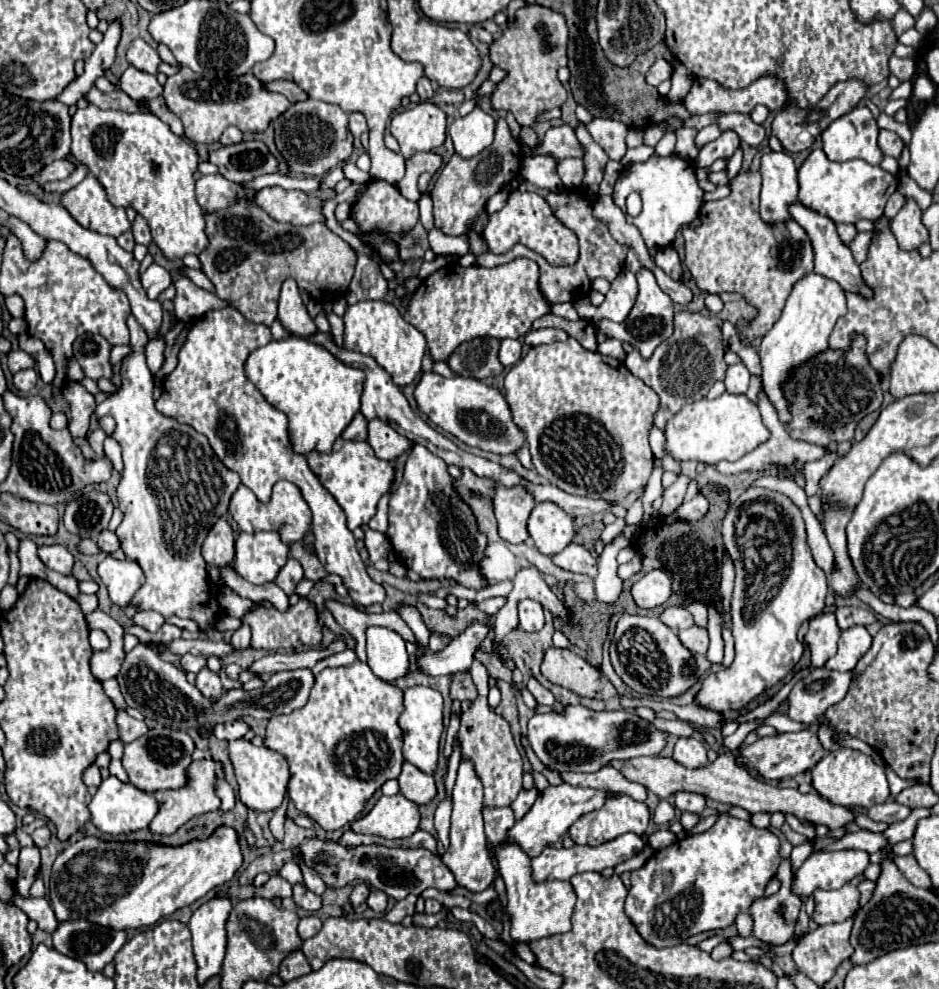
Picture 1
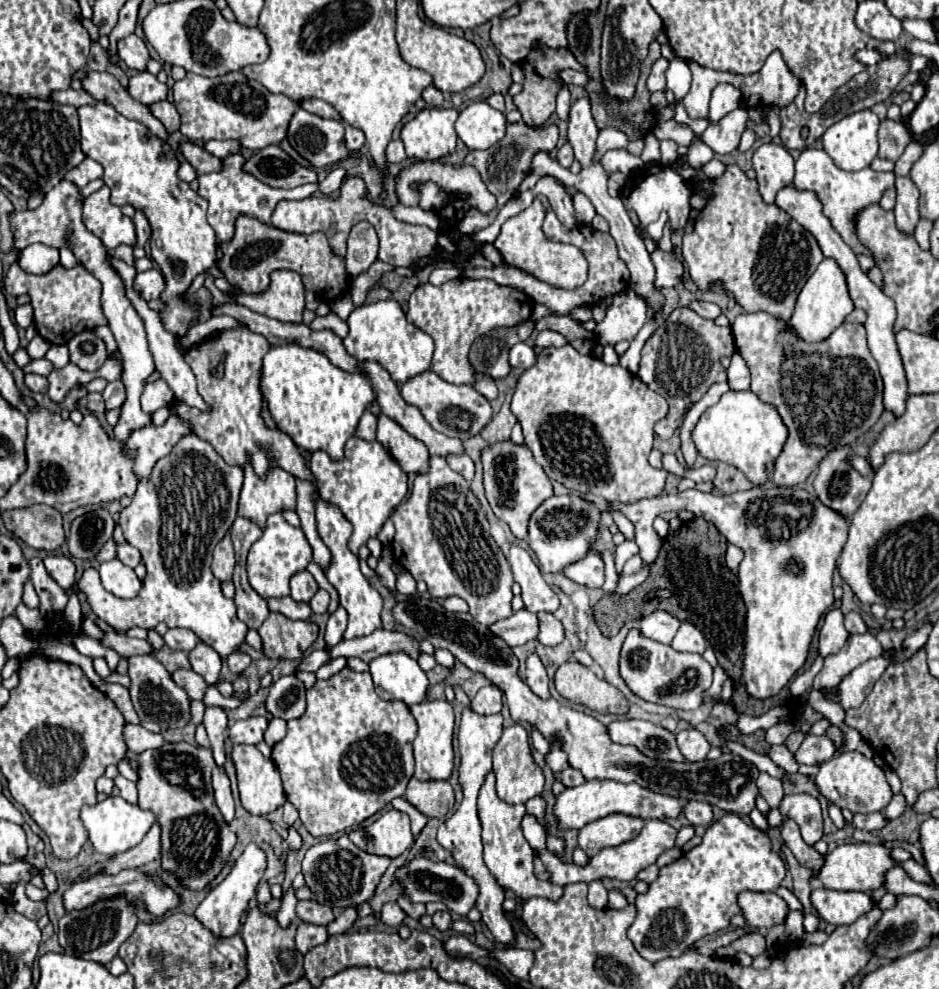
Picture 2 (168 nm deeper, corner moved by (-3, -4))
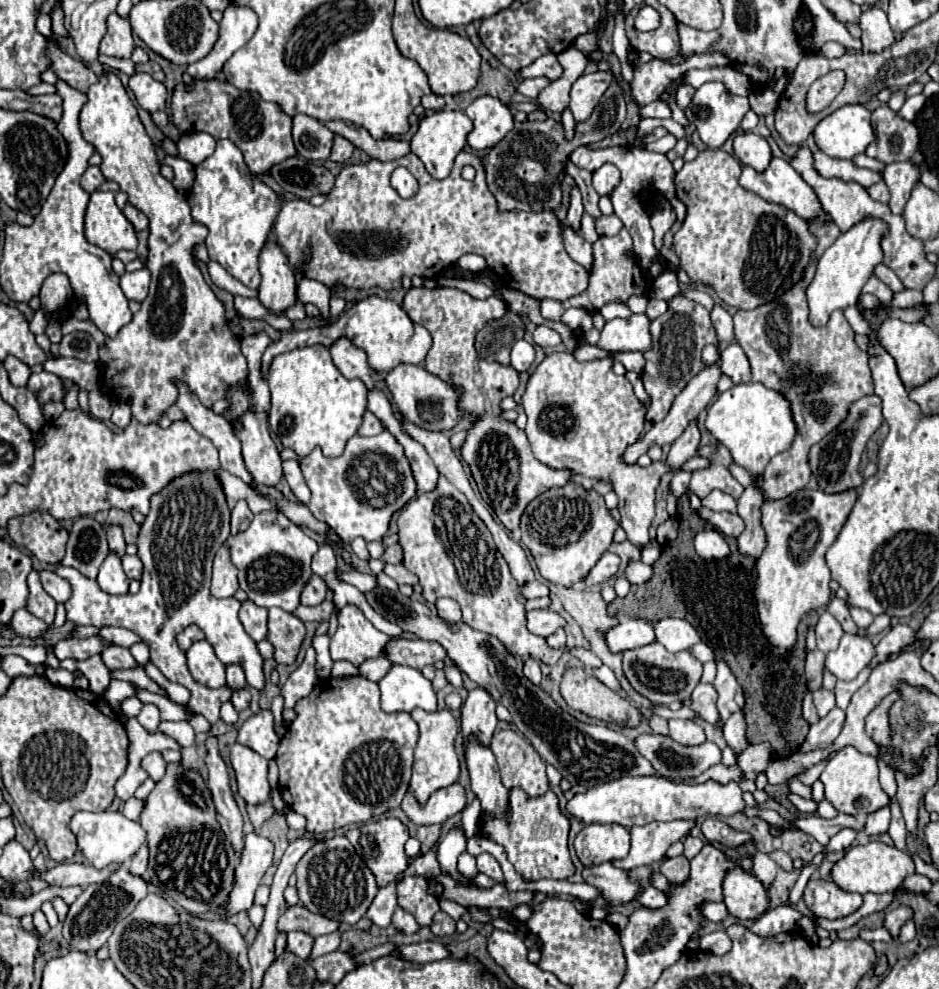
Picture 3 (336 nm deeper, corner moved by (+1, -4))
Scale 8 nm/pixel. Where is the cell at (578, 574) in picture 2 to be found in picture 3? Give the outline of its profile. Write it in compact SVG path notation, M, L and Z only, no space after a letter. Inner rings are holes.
M605 552L605 554L597 560L597 564L589 570L589 574L583 578L583 584L585 584L585 586L605 584L607 580L611 580L611 578L615 576L619 564L621 564L619 556L615 556L615 554L611 554L611 552Z

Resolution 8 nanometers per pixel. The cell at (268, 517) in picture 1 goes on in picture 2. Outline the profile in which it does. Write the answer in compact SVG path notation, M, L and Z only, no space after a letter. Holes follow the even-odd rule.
M245 464L243 472L245 480L239 498L239 516L245 516L265 528L271 512L295 508L295 478L289 472L283 472L283 468L271 468L271 472L267 472L267 480L259 480L251 464Z

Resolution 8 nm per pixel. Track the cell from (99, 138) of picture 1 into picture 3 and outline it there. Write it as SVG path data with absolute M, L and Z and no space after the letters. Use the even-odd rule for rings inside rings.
M105 74L99 78L97 84L93 84L87 92L87 104L81 110L79 116L81 134L83 138L95 146L95 150L101 154L101 172L105 180L113 180L119 184L119 190L129 196L129 202L139 208L151 222L149 230L149 258L147 268L151 270L151 288L149 296L143 300L141 310L133 314L131 324L123 326L119 330L119 336L115 340L107 338L107 346L99 350L101 364L105 366L103 374L103 386L107 388L119 388L119 390L107 390L115 398L127 402L133 410L133 416L139 422L157 422L159 416L165 412L167 406L175 402L177 388L173 386L173 380L183 380L189 384L191 392L199 396L199 400L205 406L213 406L217 400L221 400L231 384L237 384L239 380L245 380L247 376L247 362L245 356L239 350L239 338L231 334L227 328L227 320L223 314L223 304L215 298L213 290L205 284L199 266L195 264L193 250L195 246L203 244L207 238L207 228L193 220L191 208L187 204L187 198L175 190L175 186L161 176L159 160L155 154L153 140L147 136L145 126L141 124L135 106L131 104L121 80L115 74Z

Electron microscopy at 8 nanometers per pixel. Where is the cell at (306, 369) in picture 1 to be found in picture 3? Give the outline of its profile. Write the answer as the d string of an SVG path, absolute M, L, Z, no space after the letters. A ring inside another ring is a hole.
M321 344L275 356L265 378L271 390L269 426L283 446L295 450L299 456L307 456L315 446L323 450L323 456L341 456L347 440L357 434L367 408L367 386L361 380L347 380L333 364L329 350Z

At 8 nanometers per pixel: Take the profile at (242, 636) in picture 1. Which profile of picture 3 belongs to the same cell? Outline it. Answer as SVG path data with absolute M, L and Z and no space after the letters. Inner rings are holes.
M237 664L227 666L227 686L233 690L239 690L245 686L245 672L241 666L237 666Z

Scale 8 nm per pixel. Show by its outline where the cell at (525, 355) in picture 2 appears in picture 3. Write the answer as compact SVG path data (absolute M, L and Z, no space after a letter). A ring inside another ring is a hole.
M525 340L515 342L515 346L511 350L511 366L517 372L527 372L531 368L533 360L535 360L535 348Z

